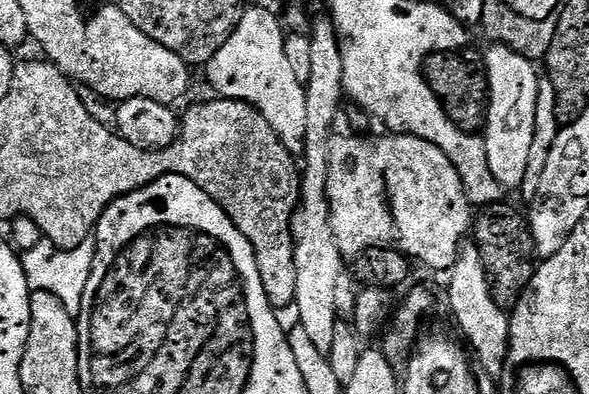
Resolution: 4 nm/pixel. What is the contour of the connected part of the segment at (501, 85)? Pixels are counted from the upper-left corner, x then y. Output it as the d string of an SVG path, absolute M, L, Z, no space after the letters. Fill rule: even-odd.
M493 44L484 51L483 57L485 60L485 74L489 78L489 115L485 117L485 124L483 127L483 137L485 140L485 147L487 148L487 164L491 164L491 176L497 181L498 187L516 191L523 184L523 180L527 176L527 159L531 153L531 144L535 136L535 112L537 111L537 84L539 81L539 70L537 70L532 61L523 57L519 52L515 52L510 46L502 46L500 44Z

